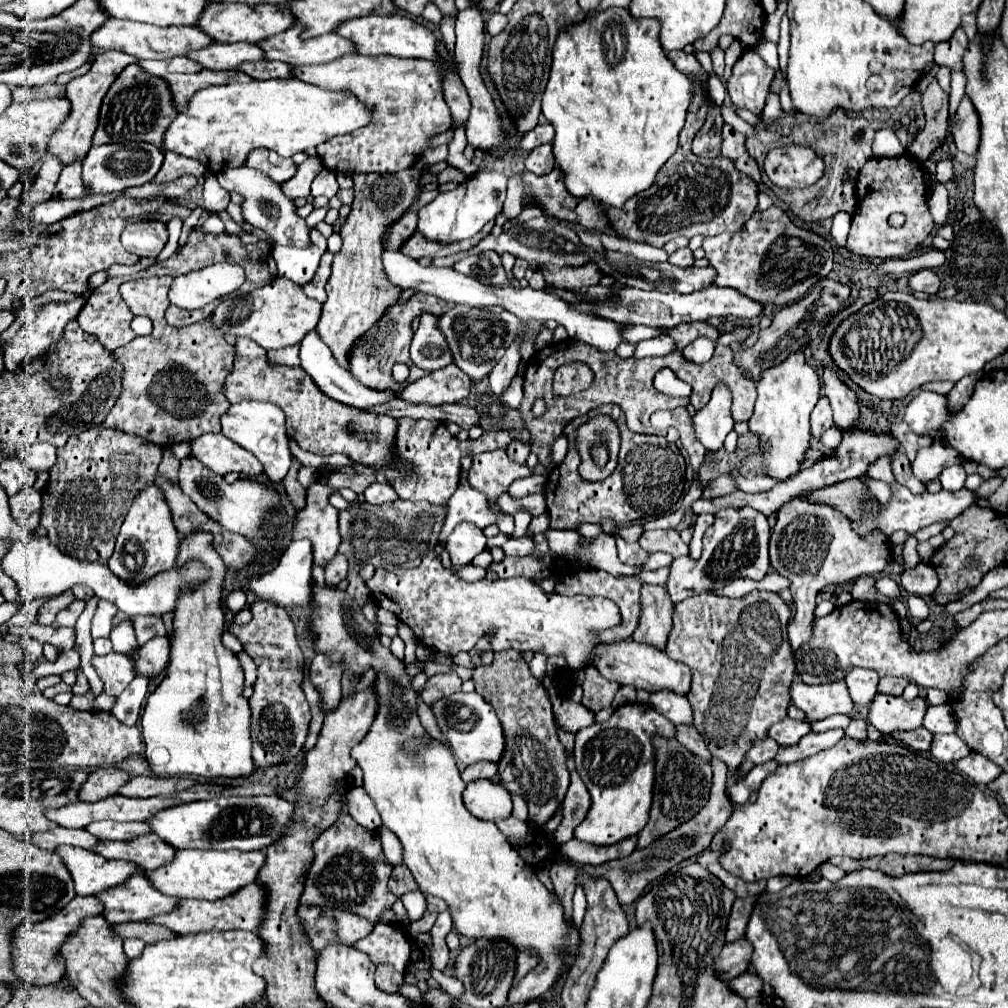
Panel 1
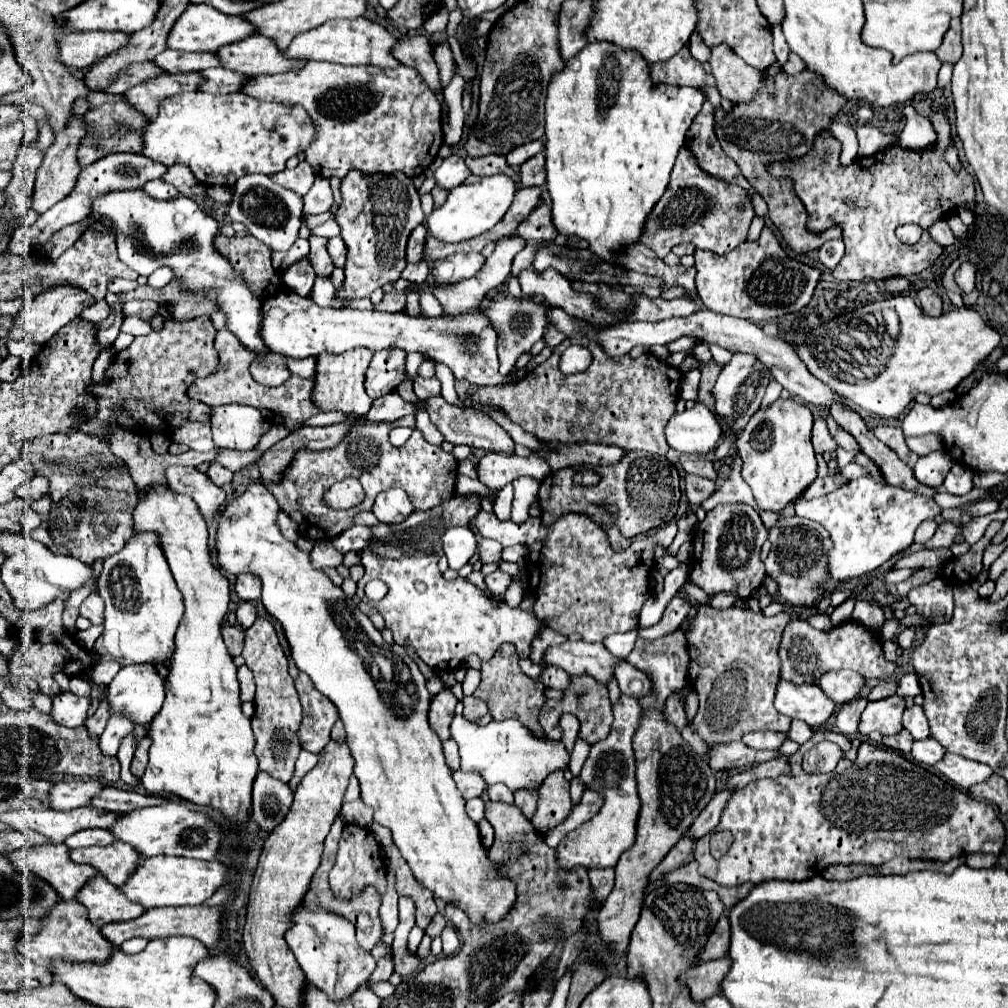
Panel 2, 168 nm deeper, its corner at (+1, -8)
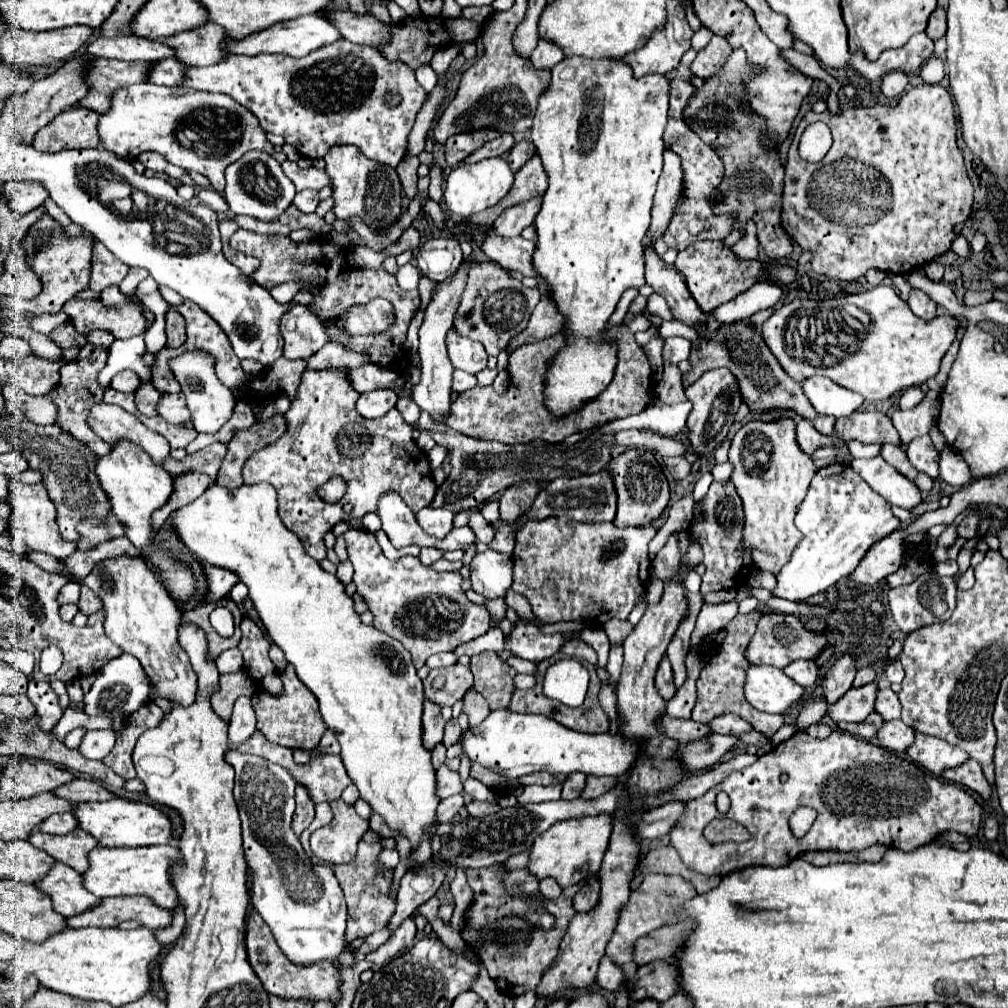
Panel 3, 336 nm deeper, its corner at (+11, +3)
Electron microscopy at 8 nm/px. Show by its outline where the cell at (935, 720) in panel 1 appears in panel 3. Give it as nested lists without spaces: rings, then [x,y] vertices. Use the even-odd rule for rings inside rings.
[[[883,686],[881,694],[877,694],[877,712],[885,720],[899,720],[901,718],[901,702],[899,702],[897,694],[887,686]]]

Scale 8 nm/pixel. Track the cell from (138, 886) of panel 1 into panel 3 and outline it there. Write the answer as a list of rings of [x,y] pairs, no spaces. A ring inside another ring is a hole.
[[[57,862],[49,876],[45,876],[35,886],[39,890],[45,890],[45,894],[53,898],[53,908],[67,918],[83,914],[85,910],[93,910],[101,904],[101,898],[85,890],[83,874],[61,862]]]

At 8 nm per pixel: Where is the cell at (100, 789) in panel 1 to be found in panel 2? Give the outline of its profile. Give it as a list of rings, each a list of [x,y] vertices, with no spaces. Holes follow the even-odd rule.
[[[61,779],[51,787],[51,805],[49,809],[69,811],[83,805],[89,805],[103,785],[97,779]]]

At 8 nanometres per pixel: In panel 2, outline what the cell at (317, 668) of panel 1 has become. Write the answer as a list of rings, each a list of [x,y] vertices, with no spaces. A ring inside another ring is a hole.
[[[299,673],[295,679],[295,689],[303,705],[303,721],[299,725],[299,743],[311,753],[323,751],[329,743],[329,733],[333,723],[339,719],[335,705],[313,689],[311,679],[305,673]]]

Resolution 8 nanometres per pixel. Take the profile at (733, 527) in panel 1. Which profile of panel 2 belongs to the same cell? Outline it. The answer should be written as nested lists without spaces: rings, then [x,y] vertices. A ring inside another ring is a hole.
[[[725,503],[707,511],[707,517],[693,531],[693,563],[691,579],[709,597],[717,593],[733,593],[739,599],[751,597],[765,579],[765,567],[759,559],[761,545],[767,539],[767,529],[759,511],[747,503]]]

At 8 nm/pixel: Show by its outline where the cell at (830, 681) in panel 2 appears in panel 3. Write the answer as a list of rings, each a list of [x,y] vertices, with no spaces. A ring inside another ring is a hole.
[[[797,660],[785,668],[785,674],[789,674],[801,686],[811,688],[819,678],[819,666],[815,664],[815,660]]]

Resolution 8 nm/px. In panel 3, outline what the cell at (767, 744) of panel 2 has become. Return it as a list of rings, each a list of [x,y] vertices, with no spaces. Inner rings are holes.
[[[723,714],[721,718],[715,718],[711,724],[713,732],[717,734],[731,734],[731,736],[739,736],[739,734],[745,734],[749,730],[753,730],[753,726],[749,722],[745,722],[743,718],[739,718],[737,714]]]

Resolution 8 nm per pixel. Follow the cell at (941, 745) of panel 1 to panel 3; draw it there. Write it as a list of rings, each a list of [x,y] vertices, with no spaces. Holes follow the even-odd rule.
[[[901,720],[885,722],[885,726],[881,728],[881,734],[877,738],[879,738],[881,746],[885,746],[893,752],[903,752],[913,744],[915,730],[909,728],[907,724],[903,724]]]

